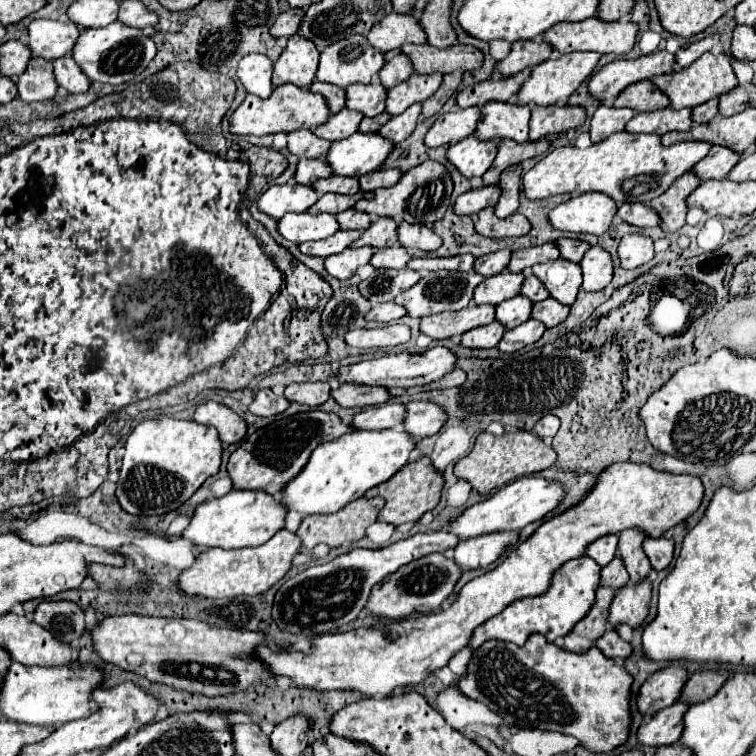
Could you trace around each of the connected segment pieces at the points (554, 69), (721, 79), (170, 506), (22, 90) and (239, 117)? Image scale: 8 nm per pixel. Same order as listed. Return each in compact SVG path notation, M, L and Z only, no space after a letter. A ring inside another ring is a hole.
M575 51L575 53L569 53L569 55L559 55L557 59L547 59L545 63L539 63L537 67L533 67L531 71L531 77L523 83L521 91L519 91L519 99L517 103L521 105L529 105L529 103L535 103L535 105L555 105L555 103L563 103L569 99L569 95L593 73L597 61L599 61L601 55L597 55L595 51Z
M705 53L701 59L697 59L693 65L685 67L685 71L673 71L669 75L657 75L653 77L651 81L663 91L669 95L671 99L671 107L675 109L683 109L683 107L697 107L713 97L721 97L723 93L731 91L733 87L737 87L737 77L733 73L733 67L731 67L733 59L727 55L727 53L721 53L721 55L713 55L713 53Z
M173 417L139 423L125 443L117 499L127 513L163 515L181 507L221 465L221 439L215 427Z
M33 57L29 61L29 67L17 77L15 85L17 85L21 101L25 101L25 103L53 99L57 93L57 83L53 77L51 61Z
M285 83L285 85L275 87L271 97L267 99L247 95L241 107L231 115L231 133L239 133L239 135L269 135L269 133L279 133L279 131L291 133L297 129L315 129L321 123L325 123L329 117L331 117L331 111L323 95Z

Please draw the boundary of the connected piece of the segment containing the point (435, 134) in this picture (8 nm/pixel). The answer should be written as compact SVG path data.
M467 107L467 109L457 109L451 113L445 113L439 117L433 127L425 135L425 145L427 147L439 147L439 145L455 145L463 137L469 137L481 117L481 107Z

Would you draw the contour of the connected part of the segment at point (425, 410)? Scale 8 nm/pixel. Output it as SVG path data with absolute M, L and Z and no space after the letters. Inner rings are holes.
M407 403L405 405L405 419L403 419L403 429L409 437L421 439L421 437L431 437L439 433L443 423L447 421L447 415L443 409L435 403Z

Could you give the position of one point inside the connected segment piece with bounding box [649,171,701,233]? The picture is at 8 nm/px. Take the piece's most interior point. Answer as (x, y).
(671, 205)

